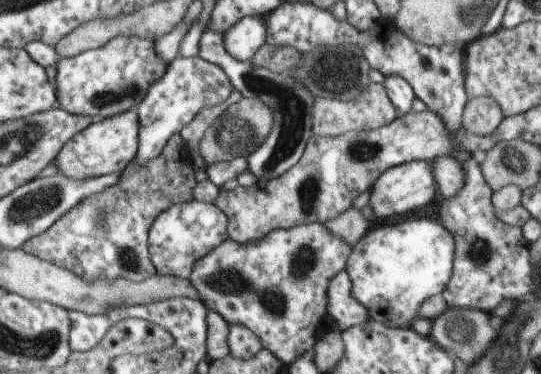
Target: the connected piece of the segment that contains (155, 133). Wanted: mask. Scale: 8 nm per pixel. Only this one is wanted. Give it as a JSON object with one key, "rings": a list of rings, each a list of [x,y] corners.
{"rings":[[[199,56],[173,58],[167,63],[165,75],[146,91],[145,98],[135,109],[139,119],[138,151],[135,157],[138,164],[153,161],[171,135],[179,134],[181,128],[193,119],[199,109],[217,105],[233,89],[229,77],[215,64],[207,63]]]}

